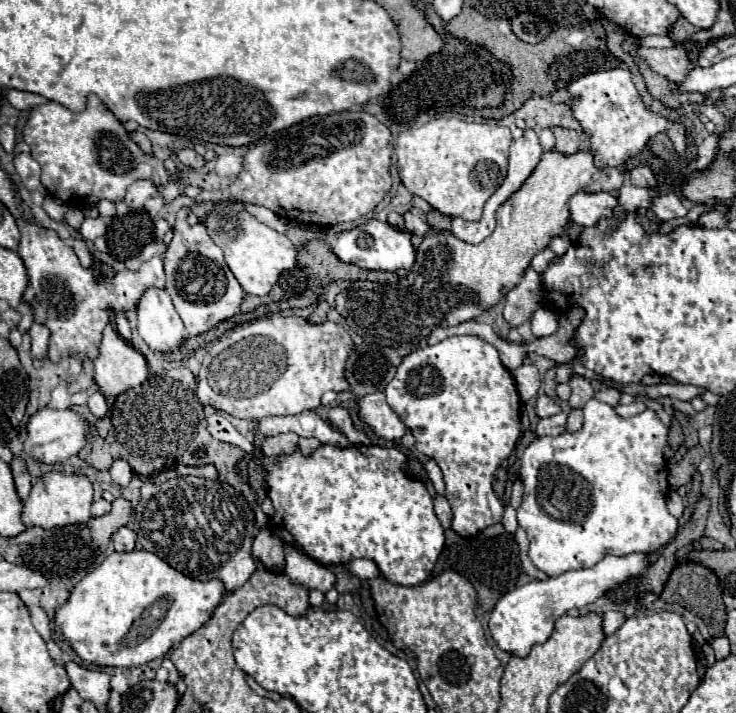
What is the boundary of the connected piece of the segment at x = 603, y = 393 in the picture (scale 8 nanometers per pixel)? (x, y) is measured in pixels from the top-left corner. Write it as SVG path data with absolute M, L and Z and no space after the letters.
M606 387L606 389L600 389L600 391L596 393L596 397L598 397L602 403L608 403L608 405L612 405L612 407L618 405L620 395L622 395L622 393L620 393L618 389L614 389L614 387Z

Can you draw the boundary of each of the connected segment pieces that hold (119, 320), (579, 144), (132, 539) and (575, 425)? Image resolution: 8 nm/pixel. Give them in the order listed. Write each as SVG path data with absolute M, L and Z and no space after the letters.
M118 313L116 319L114 319L114 323L116 323L116 331L118 331L118 335L120 335L124 341L130 341L130 339L132 339L132 333L130 333L128 319L126 319L122 313Z
M554 127L552 129L556 135L556 151L564 155L572 155L576 151L582 151L588 145L588 135L584 131L572 131L564 127Z
M120 527L114 535L112 535L112 541L114 541L114 549L118 553L124 553L124 551L132 551L134 549L134 543L136 543L136 533L128 527Z
M572 409L570 415L568 415L568 423L566 423L566 429L570 433L578 431L582 427L582 409Z

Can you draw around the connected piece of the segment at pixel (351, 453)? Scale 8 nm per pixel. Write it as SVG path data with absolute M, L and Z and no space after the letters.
M320 445L312 455L302 455L300 449L288 455L266 457L260 451L260 463L266 471L268 495L274 505L274 515L268 529L286 545L302 549L304 555L318 565L344 565L352 559L372 559L380 575L398 585L416 587L430 579L438 555L444 547L444 529L434 515L432 497L422 481L394 479L380 485L380 475L410 475L408 459L396 447L366 447L366 445Z

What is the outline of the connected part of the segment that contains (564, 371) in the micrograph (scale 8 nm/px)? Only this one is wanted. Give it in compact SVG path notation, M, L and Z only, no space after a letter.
M574 357L570 363L566 363L566 365L560 365L558 369L556 369L556 383L564 383L564 381L568 381L570 379L570 375L572 375L572 365L576 365L578 363L578 357Z

